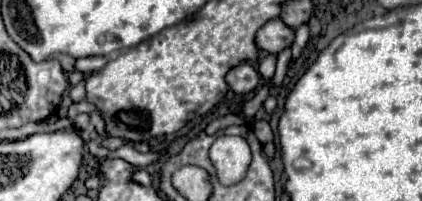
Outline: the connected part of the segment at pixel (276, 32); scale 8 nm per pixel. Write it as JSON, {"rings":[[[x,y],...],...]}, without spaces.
{"rings":[[[280,18],[268,20],[258,32],[256,32],[256,46],[262,52],[278,54],[282,48],[290,46],[294,40],[294,30],[288,28]]]}

